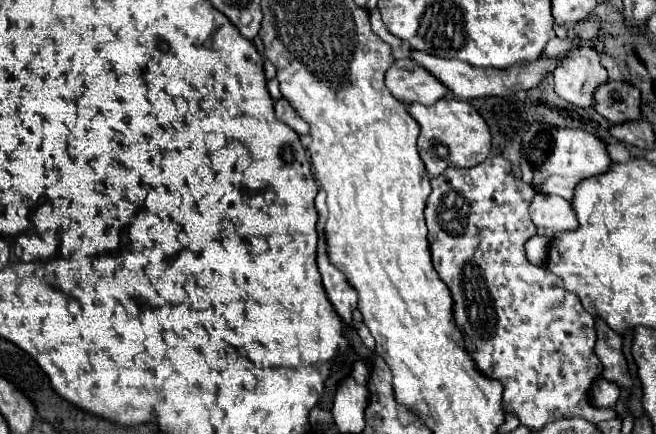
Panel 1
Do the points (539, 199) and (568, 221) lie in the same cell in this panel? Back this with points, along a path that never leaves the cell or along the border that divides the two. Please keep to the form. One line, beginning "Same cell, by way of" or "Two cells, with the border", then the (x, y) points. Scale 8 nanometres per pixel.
Same cell, by way of (555, 210)

